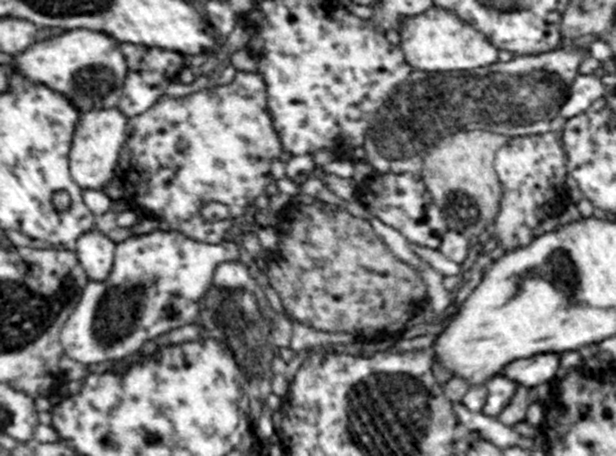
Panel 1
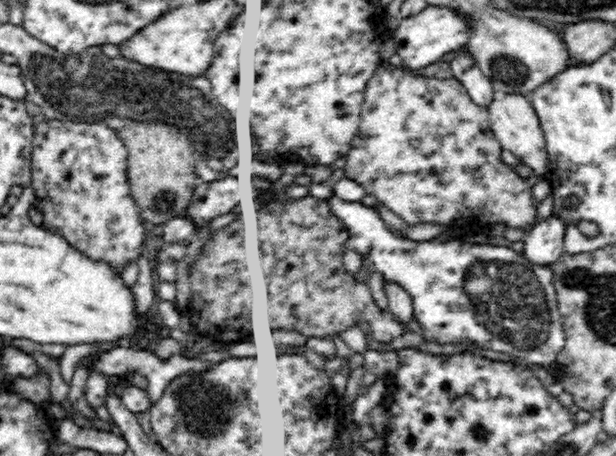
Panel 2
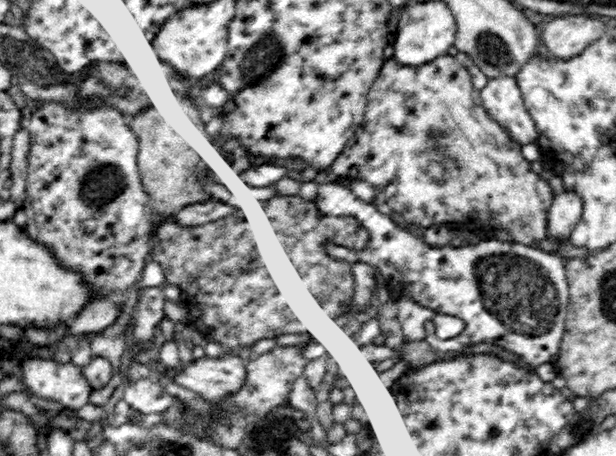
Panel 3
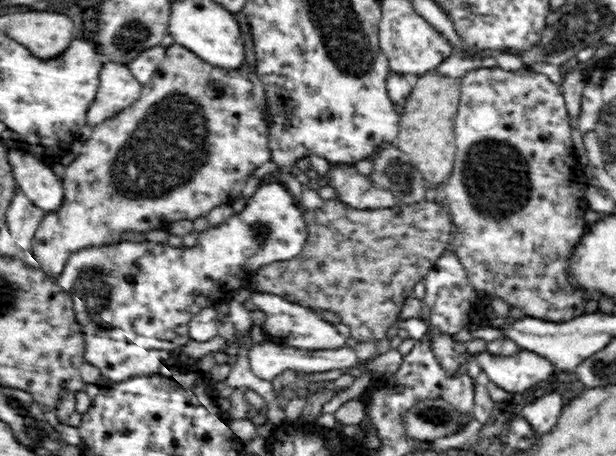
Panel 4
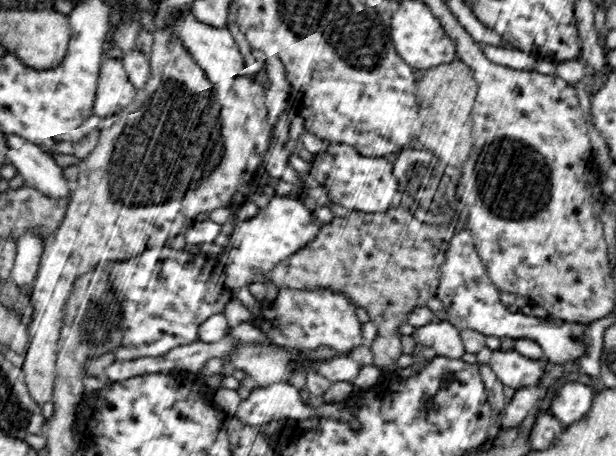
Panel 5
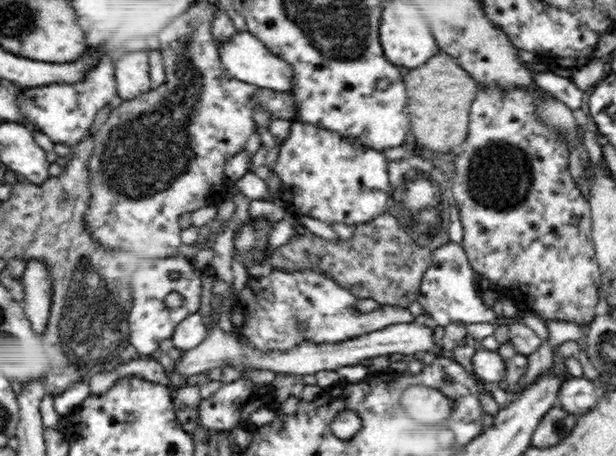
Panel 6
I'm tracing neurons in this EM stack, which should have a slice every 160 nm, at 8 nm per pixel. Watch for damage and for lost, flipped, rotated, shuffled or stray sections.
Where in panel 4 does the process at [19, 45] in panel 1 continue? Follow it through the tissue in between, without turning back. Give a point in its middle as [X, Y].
[46, 35]

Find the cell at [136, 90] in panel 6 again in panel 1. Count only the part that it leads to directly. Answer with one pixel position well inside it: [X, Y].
[101, 135]

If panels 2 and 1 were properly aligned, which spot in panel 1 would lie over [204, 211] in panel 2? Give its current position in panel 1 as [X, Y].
[415, 212]

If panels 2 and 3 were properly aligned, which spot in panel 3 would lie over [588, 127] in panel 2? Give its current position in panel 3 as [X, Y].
[583, 121]

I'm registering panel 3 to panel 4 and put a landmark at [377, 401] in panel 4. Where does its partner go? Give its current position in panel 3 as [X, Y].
[219, 421]

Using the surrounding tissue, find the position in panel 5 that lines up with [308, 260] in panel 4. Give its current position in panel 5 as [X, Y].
[326, 260]

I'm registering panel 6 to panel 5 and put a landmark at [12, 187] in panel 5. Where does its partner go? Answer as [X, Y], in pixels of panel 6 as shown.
[10, 192]

